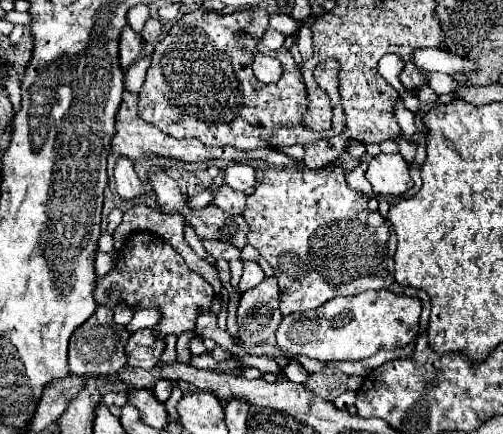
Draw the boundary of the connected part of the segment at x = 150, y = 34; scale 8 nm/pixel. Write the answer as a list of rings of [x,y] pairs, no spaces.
[[[150,18],[142,28],[142,36],[148,44],[156,42],[160,38],[160,34],[162,34],[162,22],[158,18]]]

